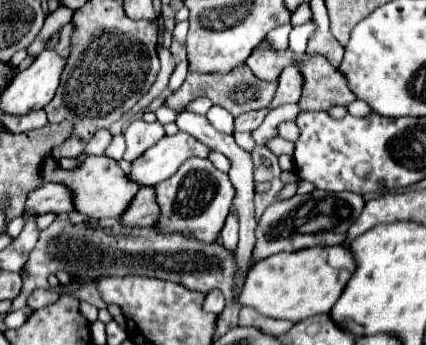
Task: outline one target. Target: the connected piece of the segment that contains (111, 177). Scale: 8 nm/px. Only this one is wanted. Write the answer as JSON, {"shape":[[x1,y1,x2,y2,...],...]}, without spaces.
{"shape":[[88,156,78,170,64,170,58,166,54,158,48,158,44,162,44,182,62,182,66,184,74,194,74,206,78,212,88,216,120,216,140,190,138,184,128,180,128,176,122,172,116,160,106,156]]}

